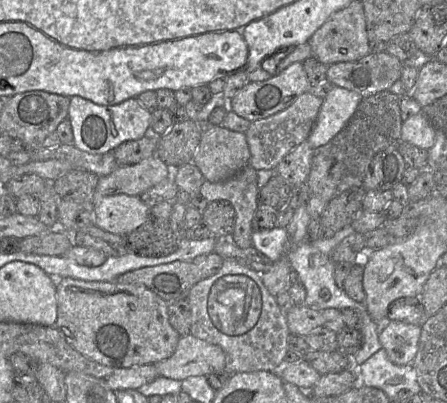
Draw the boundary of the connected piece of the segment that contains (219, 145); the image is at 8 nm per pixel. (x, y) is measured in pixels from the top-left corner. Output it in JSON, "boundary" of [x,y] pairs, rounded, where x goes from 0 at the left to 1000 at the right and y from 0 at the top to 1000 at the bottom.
{"boundary":[[[488,310],[452,328],[432,404],[463,449],[494,452],[557,409],[557,392],[548,333]]]}

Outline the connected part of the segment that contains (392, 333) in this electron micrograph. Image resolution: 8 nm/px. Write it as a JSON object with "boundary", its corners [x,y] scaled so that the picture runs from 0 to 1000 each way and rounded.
{"boundary":[[[872,794],[848,824],[848,846],[870,891],[890,908],[924,906],[937,864],[942,811],[899,797]]]}

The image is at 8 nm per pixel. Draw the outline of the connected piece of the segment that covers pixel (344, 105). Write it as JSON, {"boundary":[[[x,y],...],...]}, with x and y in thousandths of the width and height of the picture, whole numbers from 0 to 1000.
{"boundary":[[[747,213],[723,246],[689,352],[705,370],[734,355],[794,278],[812,241],[779,221]]]}

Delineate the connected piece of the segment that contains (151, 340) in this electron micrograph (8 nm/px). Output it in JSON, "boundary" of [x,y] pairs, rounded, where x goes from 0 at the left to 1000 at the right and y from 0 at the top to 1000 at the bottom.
{"boundary":[[[125,692],[128,792],[121,811],[192,888],[242,911],[349,903],[394,868],[400,826],[378,797],[376,752],[306,702]]]}

